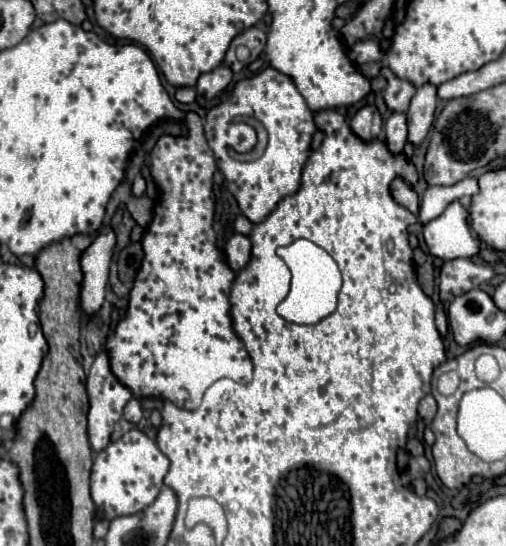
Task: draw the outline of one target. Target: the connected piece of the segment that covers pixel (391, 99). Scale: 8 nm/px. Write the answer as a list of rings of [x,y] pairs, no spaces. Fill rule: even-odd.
[[[392,77],[392,79],[388,81],[386,91],[384,91],[386,107],[388,107],[390,111],[396,111],[396,113],[406,113],[414,91],[416,91],[416,89],[414,89],[412,83],[408,83],[408,81],[404,81],[404,79],[398,79],[398,77]]]

